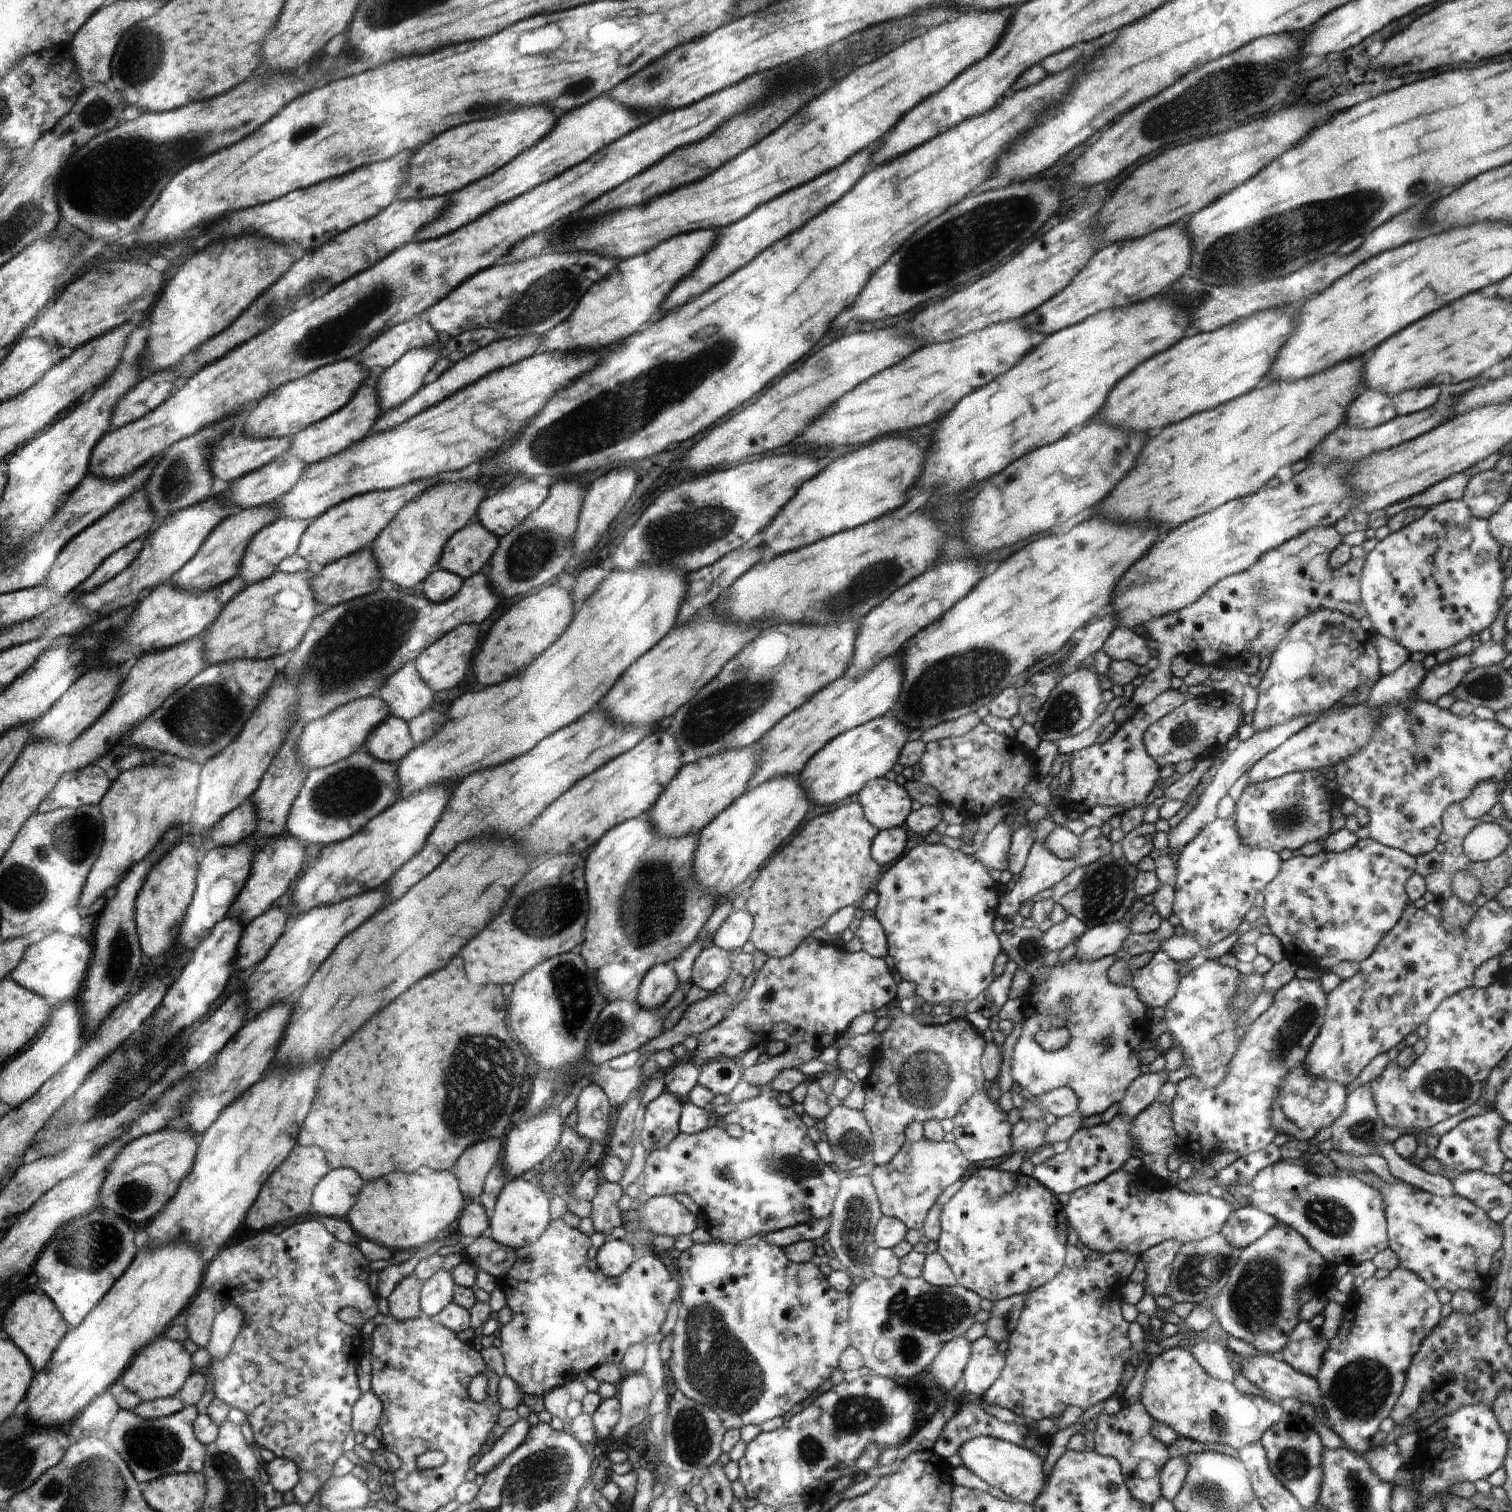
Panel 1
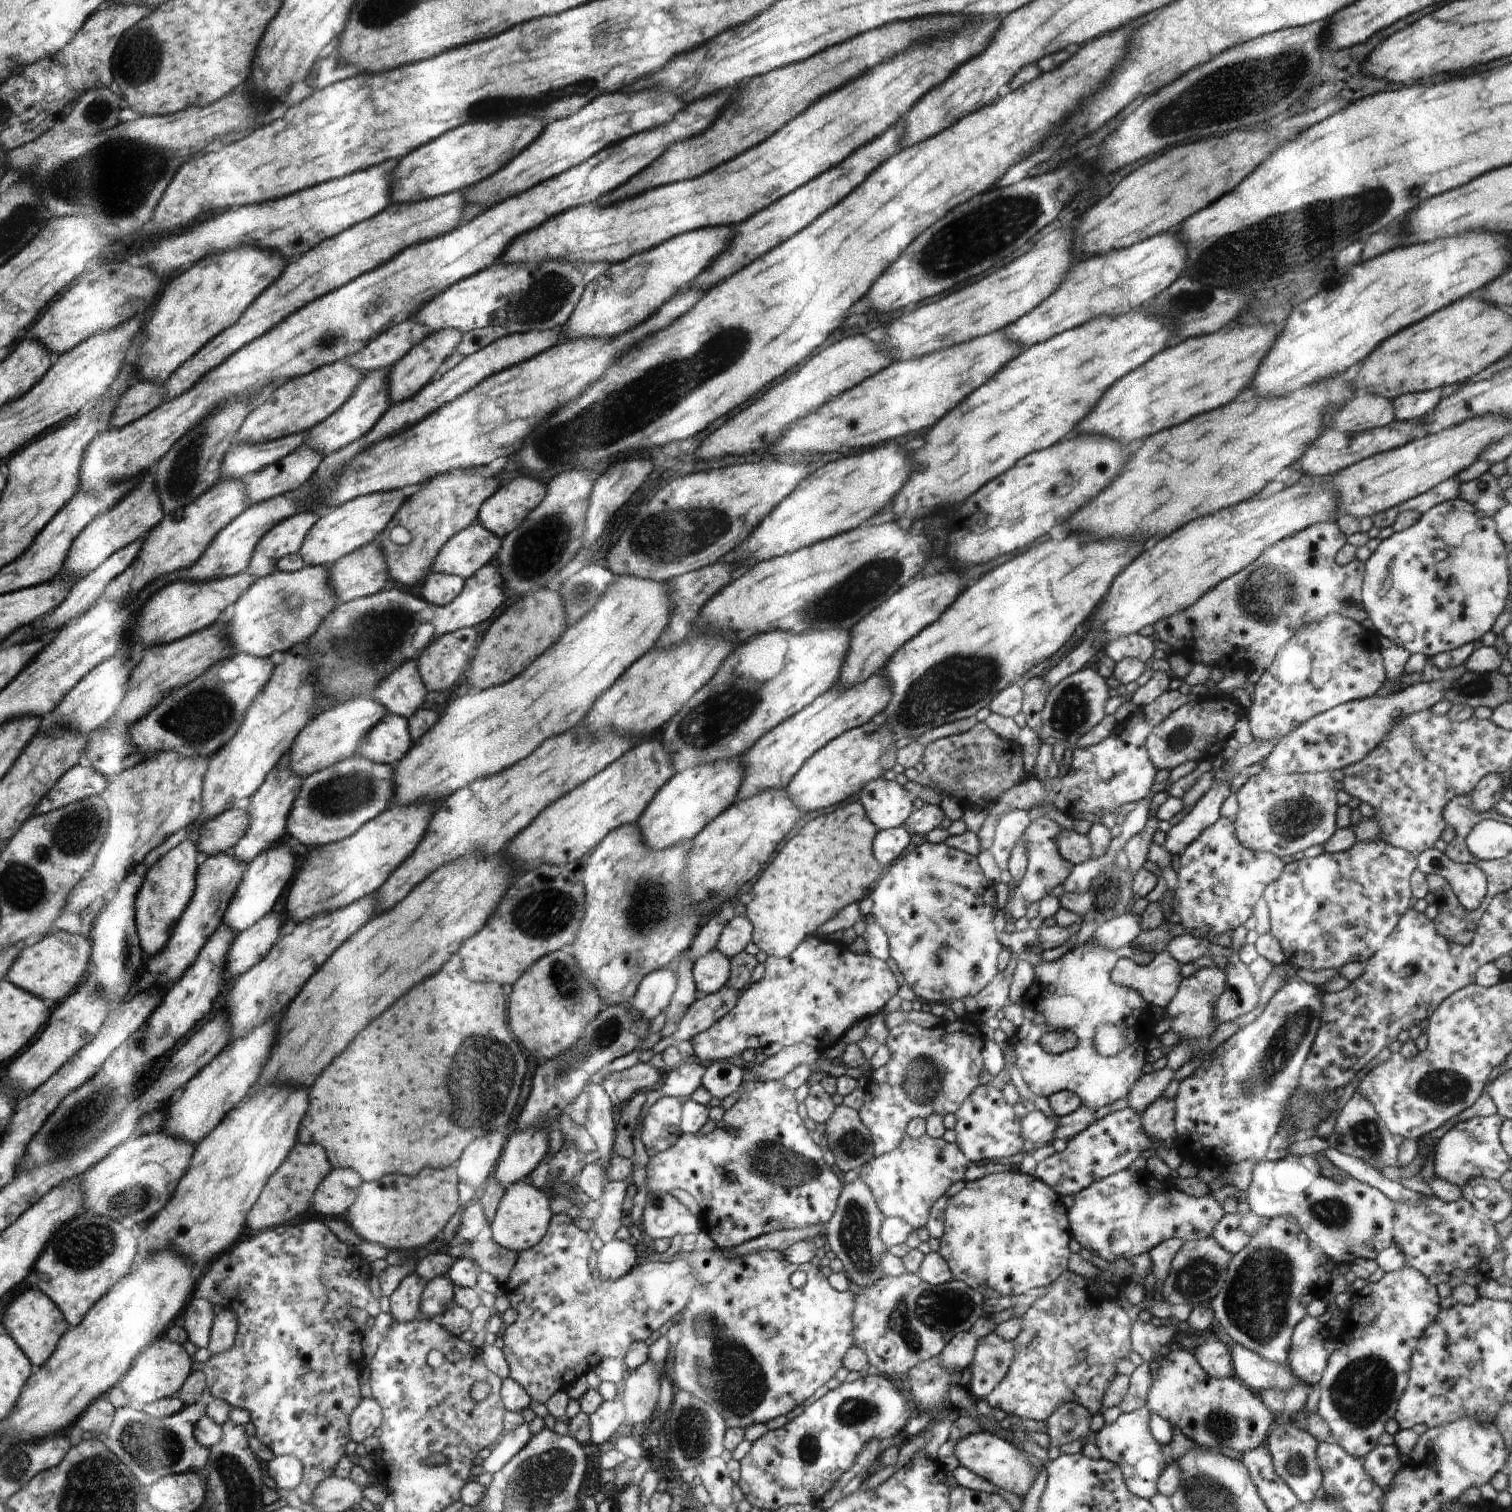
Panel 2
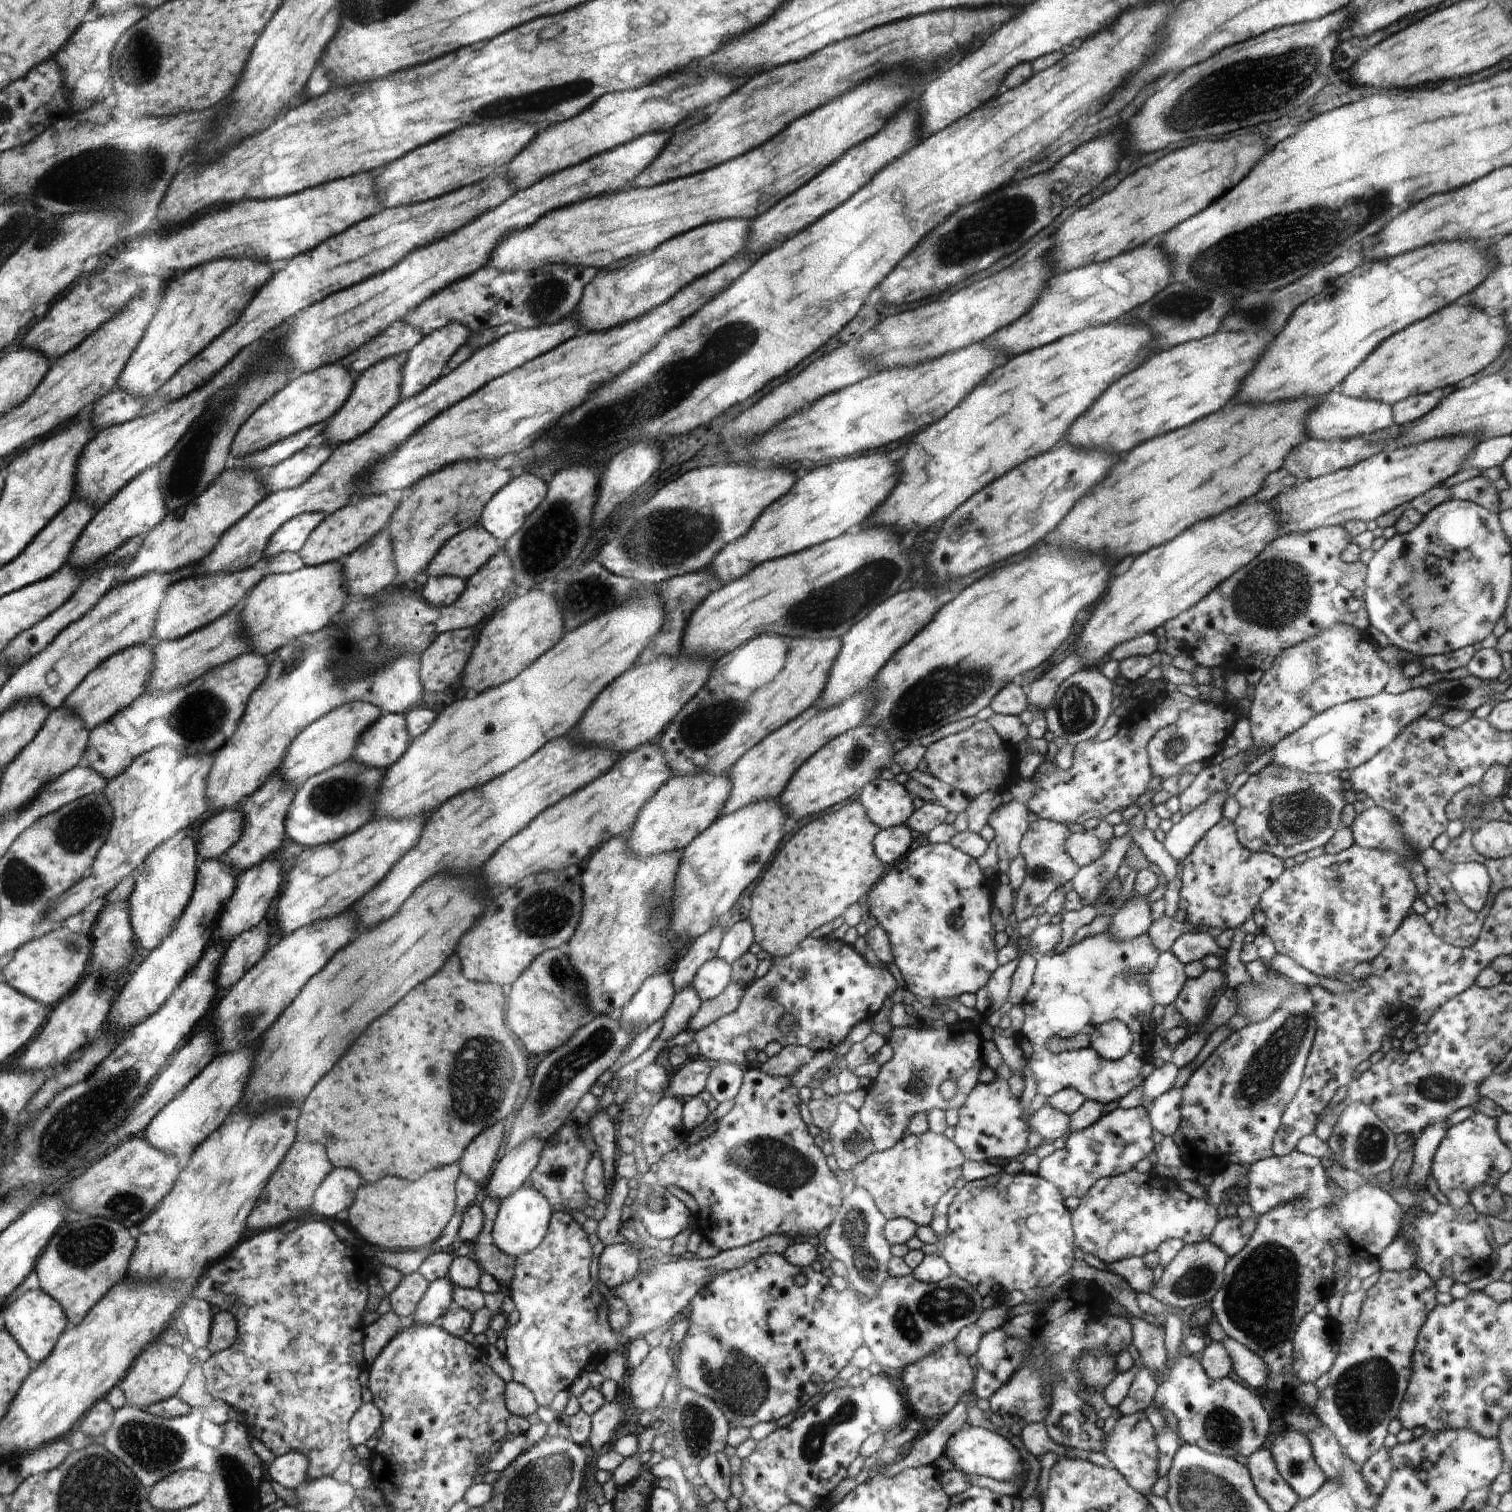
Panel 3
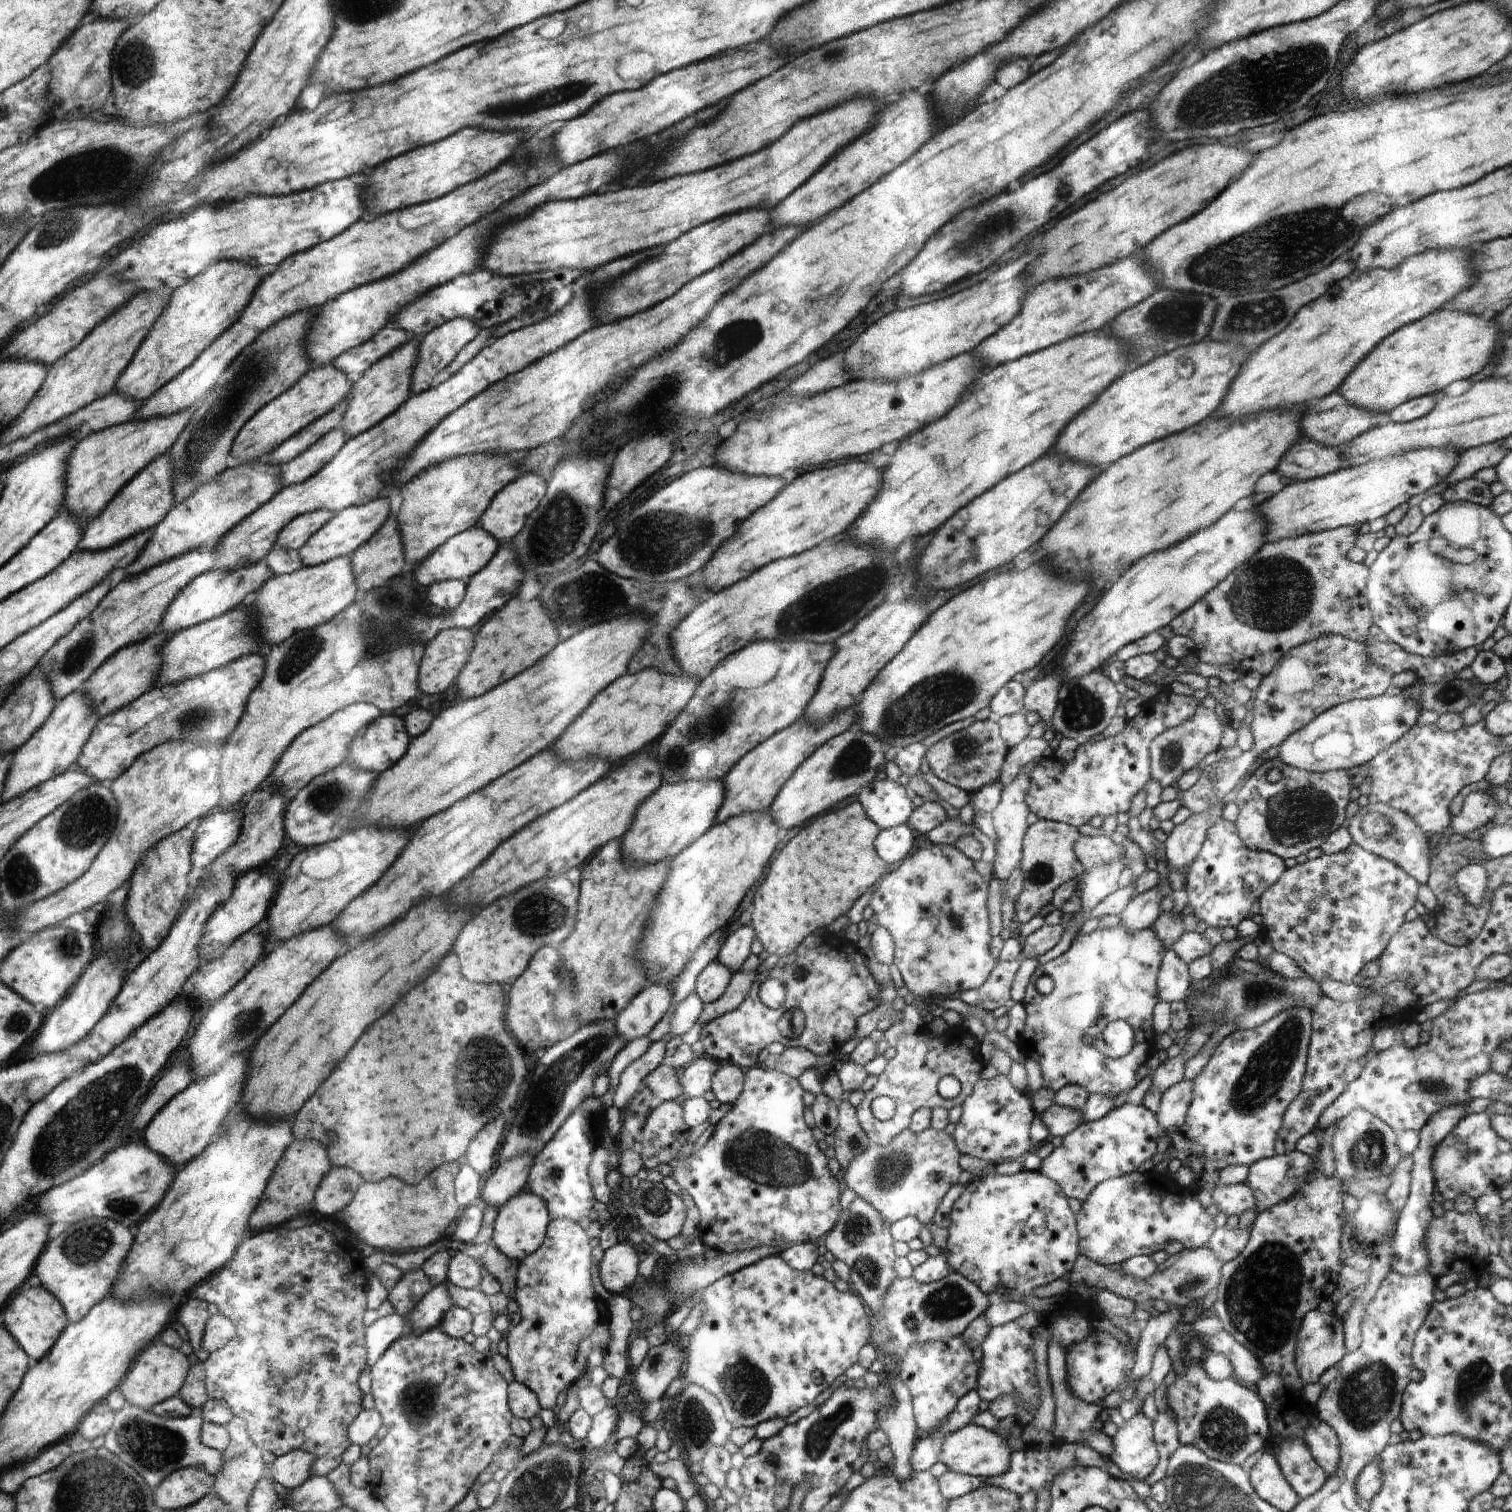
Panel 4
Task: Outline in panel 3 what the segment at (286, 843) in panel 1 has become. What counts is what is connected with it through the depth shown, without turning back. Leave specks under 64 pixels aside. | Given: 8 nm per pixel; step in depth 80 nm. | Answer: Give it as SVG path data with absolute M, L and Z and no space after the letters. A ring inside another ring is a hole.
M268 859L262 860L258 866L240 872L236 891L221 917L219 927L221 936L228 941L238 939L238 936L250 931L250 928L266 922L266 912L272 906L272 902L275 902L274 898L280 892L280 884L282 884L282 868L280 868L280 864L270 864Z

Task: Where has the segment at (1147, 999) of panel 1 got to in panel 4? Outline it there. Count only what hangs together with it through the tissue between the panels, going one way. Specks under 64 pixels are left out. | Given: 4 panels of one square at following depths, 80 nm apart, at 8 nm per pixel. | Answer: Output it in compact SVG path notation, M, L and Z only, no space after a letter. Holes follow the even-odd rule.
M1172 949L1167 950L1158 968L1156 980L1159 1001L1167 1003L1185 1001L1186 992L1192 982L1188 972L1188 965L1180 960Z

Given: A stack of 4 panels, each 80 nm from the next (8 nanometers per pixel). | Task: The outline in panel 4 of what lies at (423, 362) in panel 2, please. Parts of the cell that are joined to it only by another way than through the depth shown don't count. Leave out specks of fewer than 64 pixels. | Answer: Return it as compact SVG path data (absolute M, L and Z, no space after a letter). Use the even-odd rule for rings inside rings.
M458 318L447 321L439 328L434 328L429 334L421 336L418 344L418 364L414 364L414 372L418 368L418 380L412 384L412 392L418 394L431 388L432 378L452 362L454 356L469 344L480 333L480 326L470 318Z

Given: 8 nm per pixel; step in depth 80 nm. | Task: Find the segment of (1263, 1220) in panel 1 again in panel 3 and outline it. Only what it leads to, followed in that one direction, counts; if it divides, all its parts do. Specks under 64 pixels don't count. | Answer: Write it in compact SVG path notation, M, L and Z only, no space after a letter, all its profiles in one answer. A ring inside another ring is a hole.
M1226 1216L1216 1224L1209 1240L1218 1248L1222 1248L1228 1257L1232 1257L1244 1249L1256 1226L1256 1217L1243 1221L1238 1216L1236 1218Z

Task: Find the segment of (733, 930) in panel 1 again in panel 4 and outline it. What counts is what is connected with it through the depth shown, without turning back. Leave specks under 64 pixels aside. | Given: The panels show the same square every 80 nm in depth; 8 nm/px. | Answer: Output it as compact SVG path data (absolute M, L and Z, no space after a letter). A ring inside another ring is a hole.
M741 926L723 938L716 960L722 962L733 974L736 973L750 956L750 946L754 938L757 936L754 936L754 930L750 926Z

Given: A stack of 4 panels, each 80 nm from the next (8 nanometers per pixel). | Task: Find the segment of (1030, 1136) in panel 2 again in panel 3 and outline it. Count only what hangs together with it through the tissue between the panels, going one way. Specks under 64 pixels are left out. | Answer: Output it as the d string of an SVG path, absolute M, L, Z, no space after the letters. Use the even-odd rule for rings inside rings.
M1048 1104L1030 1114L1029 1124L1030 1132L1038 1133L1044 1143L1065 1139L1070 1134L1070 1115L1054 1110Z

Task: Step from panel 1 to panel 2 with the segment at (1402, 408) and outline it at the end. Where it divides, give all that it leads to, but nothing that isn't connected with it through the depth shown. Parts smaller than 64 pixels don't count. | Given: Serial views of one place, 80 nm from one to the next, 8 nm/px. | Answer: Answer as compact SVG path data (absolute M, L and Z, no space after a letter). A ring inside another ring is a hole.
M1437 387L1425 392L1414 392L1394 398L1391 402L1394 408L1395 420L1417 420L1428 415L1443 400L1442 388Z

